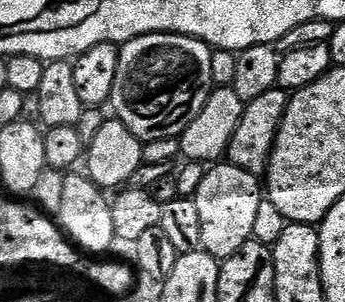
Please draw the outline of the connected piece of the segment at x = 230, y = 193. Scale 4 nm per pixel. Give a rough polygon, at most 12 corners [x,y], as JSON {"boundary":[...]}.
{"boundary":[[229,162],[192,199],[202,248],[220,262],[252,239],[259,177]]}

